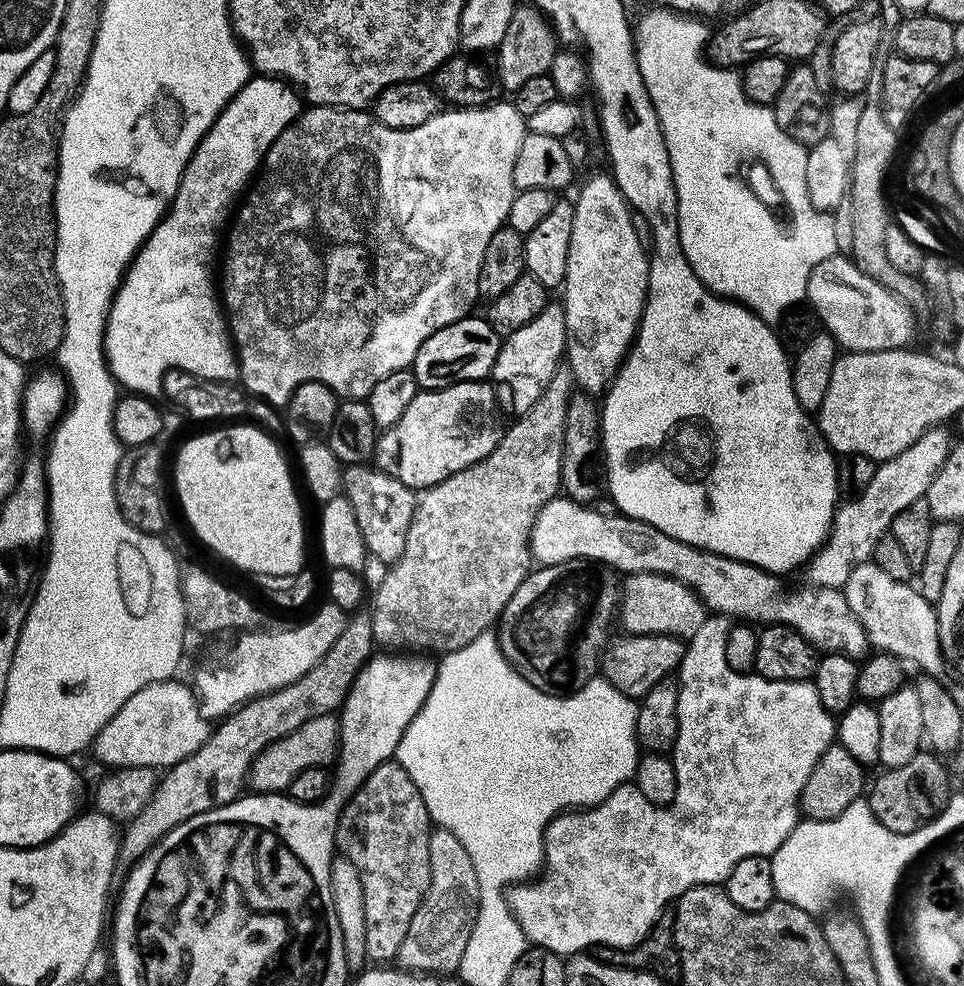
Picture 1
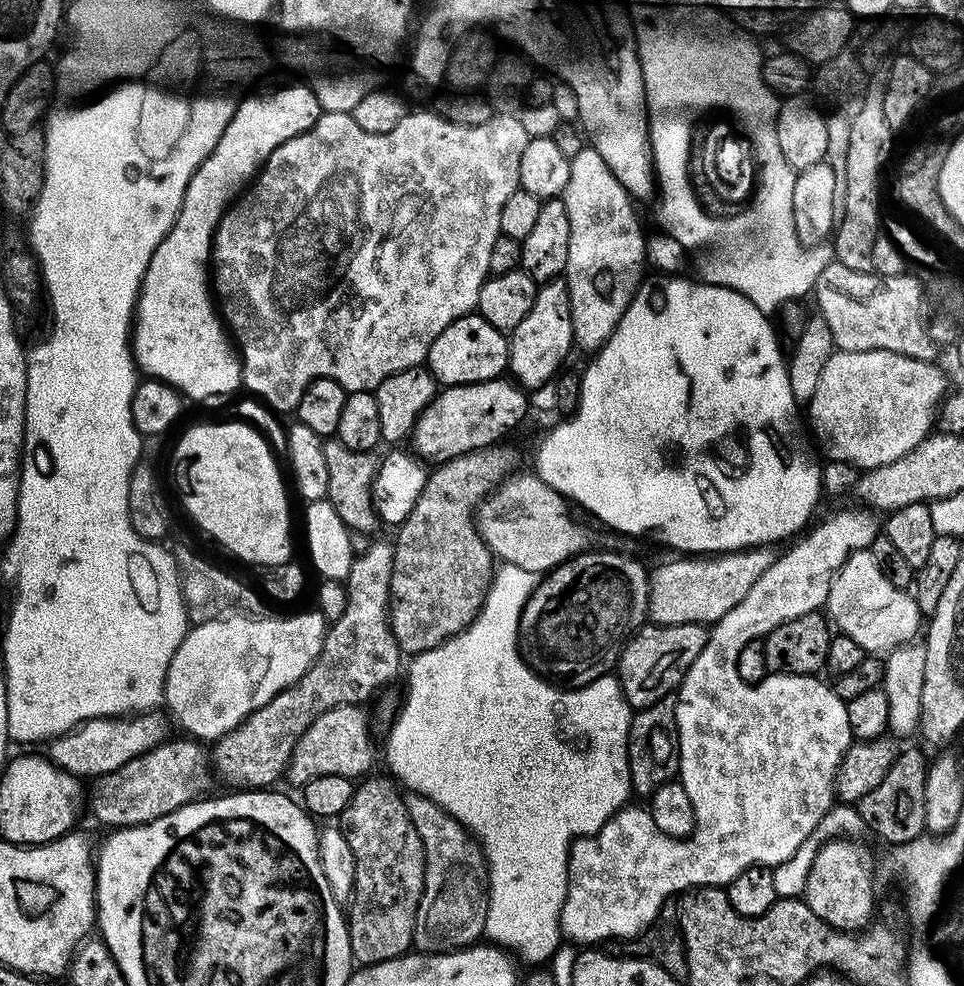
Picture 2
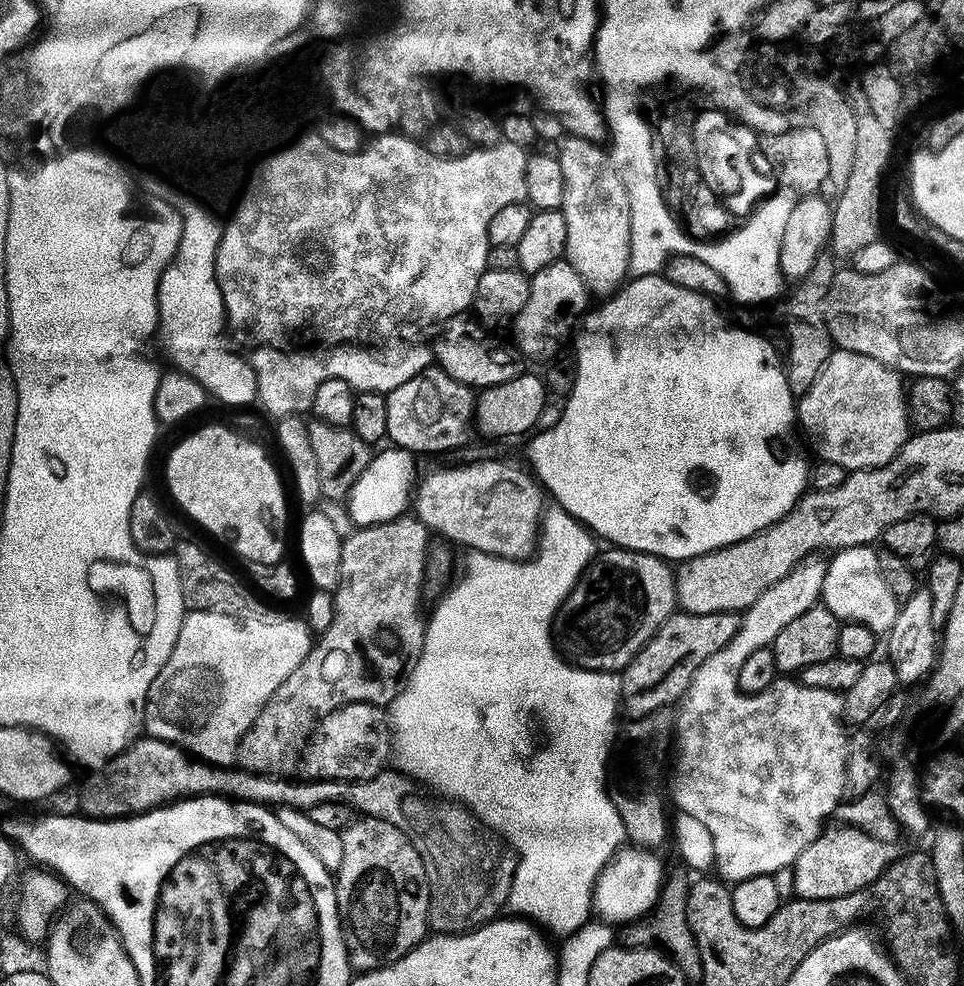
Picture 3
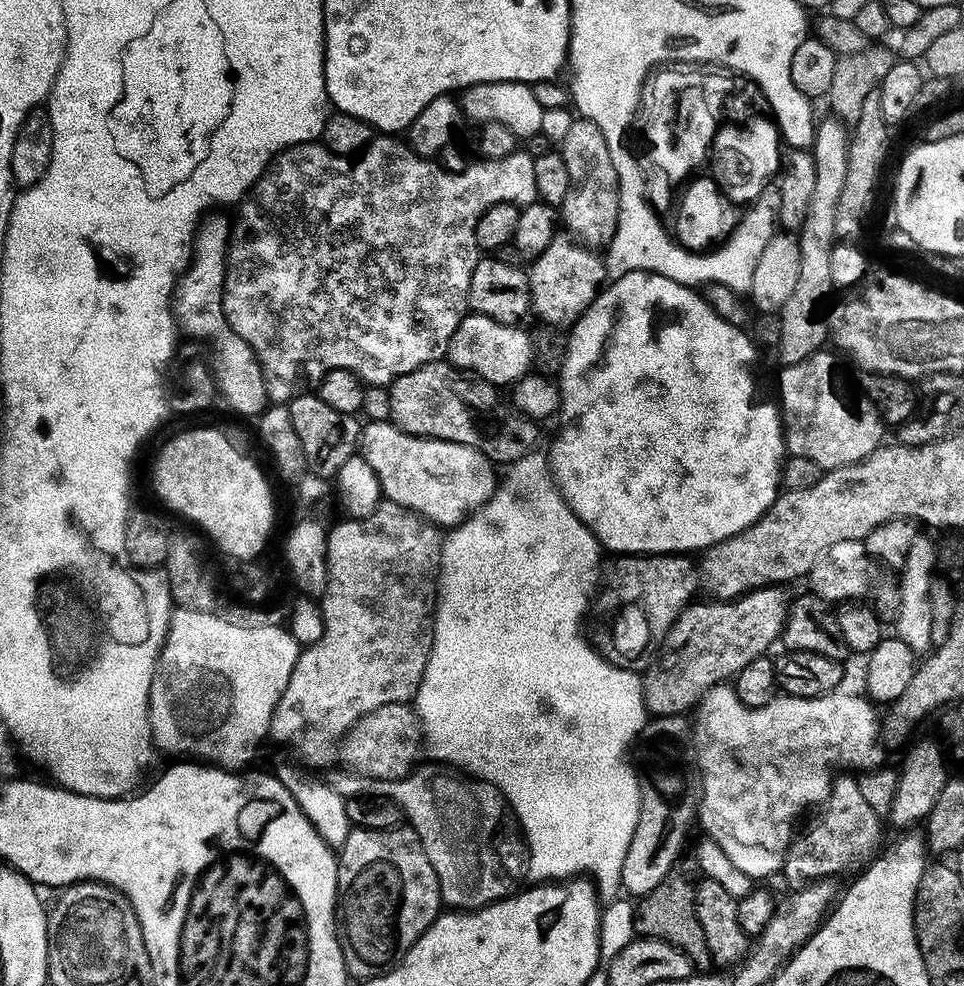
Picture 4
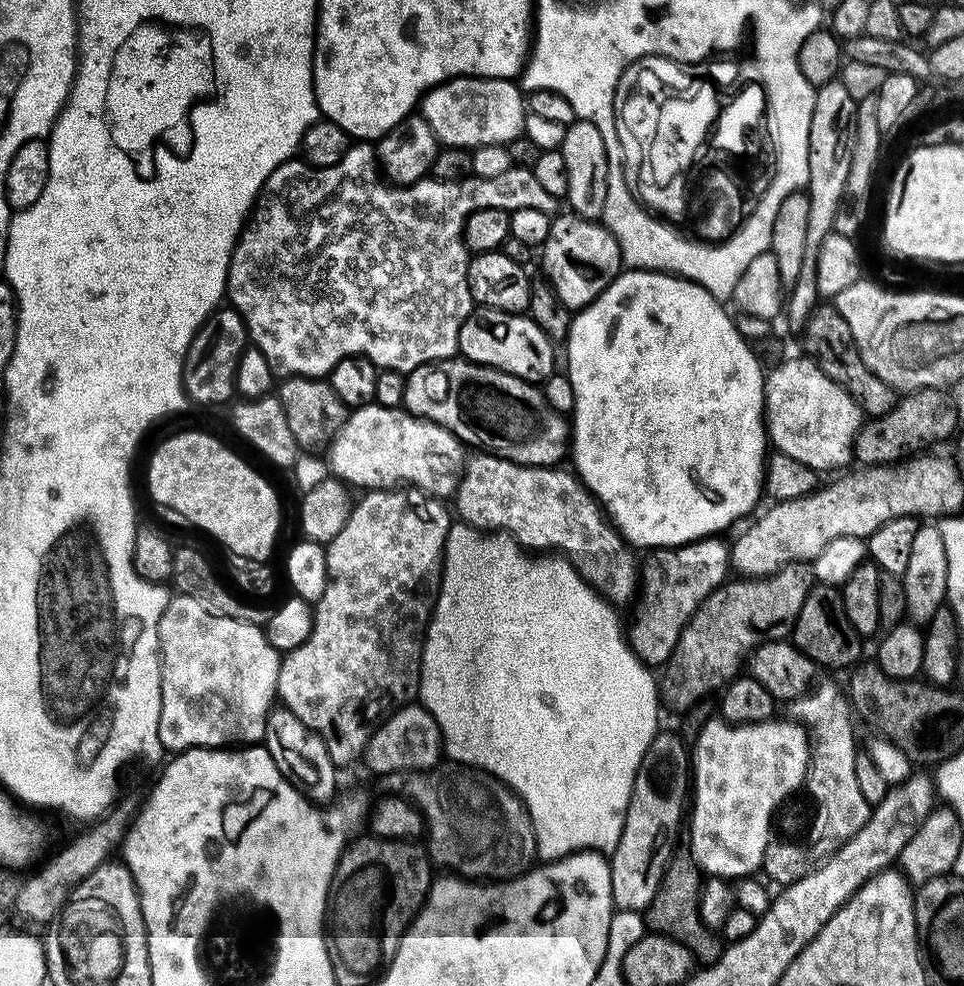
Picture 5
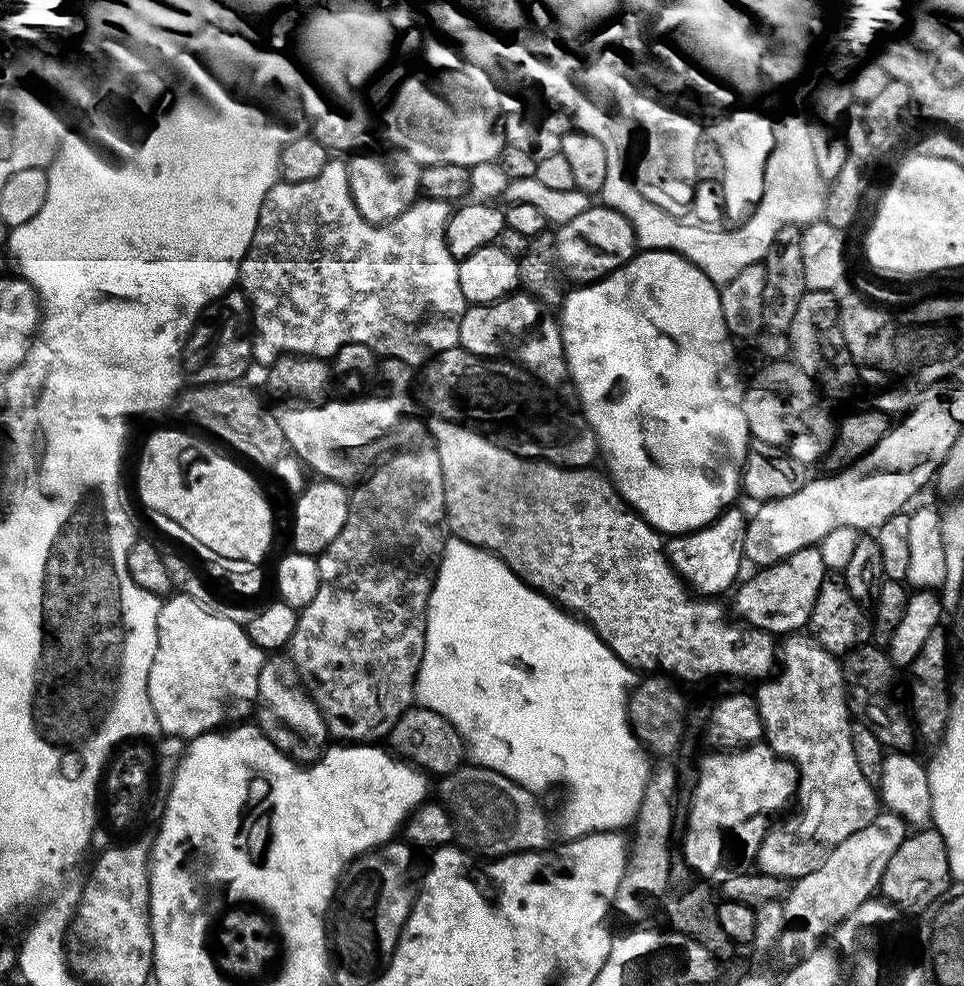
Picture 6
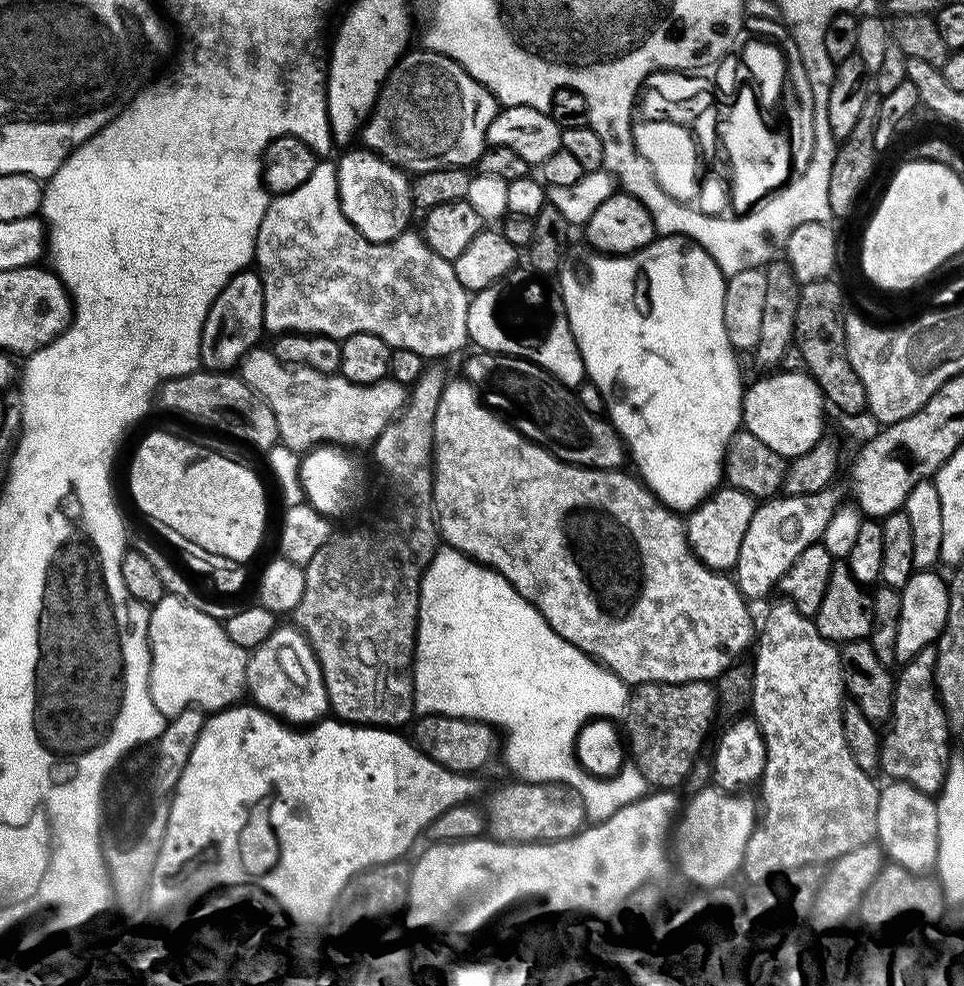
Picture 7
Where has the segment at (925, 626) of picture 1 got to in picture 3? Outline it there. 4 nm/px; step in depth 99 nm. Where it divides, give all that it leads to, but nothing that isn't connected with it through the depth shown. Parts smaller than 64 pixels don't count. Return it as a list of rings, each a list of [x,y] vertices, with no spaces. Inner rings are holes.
[[[872,546],[839,549],[833,555],[836,557],[827,561],[828,569],[822,582],[820,600],[841,622],[861,624],[882,636],[894,626],[895,616],[899,614],[901,605],[896,596],[890,594],[886,578],[882,578],[876,554],[877,549]]]

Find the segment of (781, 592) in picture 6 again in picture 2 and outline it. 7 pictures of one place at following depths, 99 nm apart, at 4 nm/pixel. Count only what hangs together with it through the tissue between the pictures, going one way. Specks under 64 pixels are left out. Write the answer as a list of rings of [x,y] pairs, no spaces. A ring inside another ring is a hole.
[[[652,624],[633,632],[620,651],[620,660],[614,669],[629,709],[649,708],[654,702],[673,695],[686,678],[690,666],[694,666],[694,658],[702,654],[708,633],[709,629],[703,624]]]

